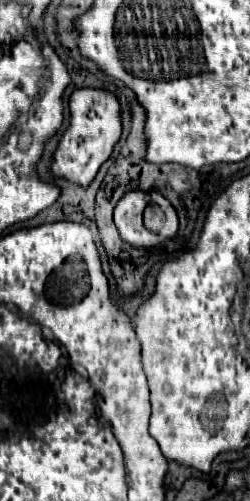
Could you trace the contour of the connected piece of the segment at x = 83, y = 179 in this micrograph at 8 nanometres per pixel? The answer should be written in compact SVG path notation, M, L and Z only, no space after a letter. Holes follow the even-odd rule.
M81 88L81 90L73 92L69 110L71 110L69 126L63 132L63 136L59 140L59 146L53 152L51 174L55 178L65 178L67 182L81 184L83 188L87 188L95 180L97 170L101 168L101 164L111 156L113 146L121 136L119 102L109 92L93 90L93 88ZM81 142L83 142L83 146L81 146Z

